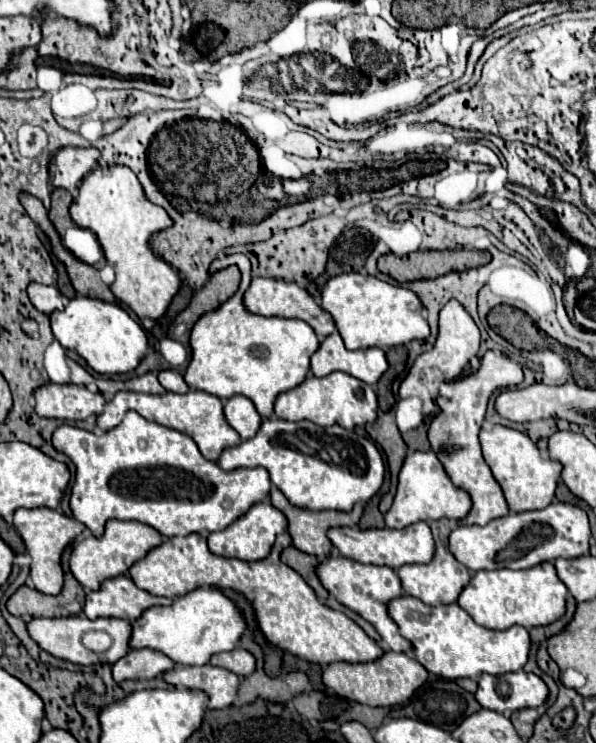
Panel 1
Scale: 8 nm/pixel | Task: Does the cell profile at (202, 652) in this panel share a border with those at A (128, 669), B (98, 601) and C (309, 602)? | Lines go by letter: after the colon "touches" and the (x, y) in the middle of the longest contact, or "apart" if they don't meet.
A: touches (155, 650)
B: touches (152, 606)
C: touches (198, 588)

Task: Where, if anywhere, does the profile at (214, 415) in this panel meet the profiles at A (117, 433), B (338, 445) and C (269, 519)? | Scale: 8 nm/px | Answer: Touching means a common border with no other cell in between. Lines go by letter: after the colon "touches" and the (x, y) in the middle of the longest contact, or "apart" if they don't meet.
A: touches (163, 426)
B: touches (226, 448)
C: apart

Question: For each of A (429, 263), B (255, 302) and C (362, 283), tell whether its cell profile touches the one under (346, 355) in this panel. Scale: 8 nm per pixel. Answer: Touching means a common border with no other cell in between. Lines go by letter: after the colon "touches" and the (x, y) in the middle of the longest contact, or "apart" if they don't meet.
A: apart
B: touches (328, 334)
C: touches (358, 348)

